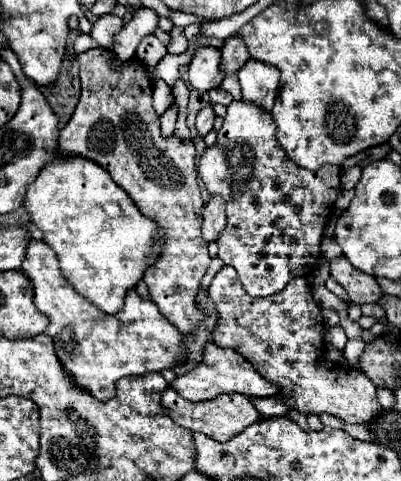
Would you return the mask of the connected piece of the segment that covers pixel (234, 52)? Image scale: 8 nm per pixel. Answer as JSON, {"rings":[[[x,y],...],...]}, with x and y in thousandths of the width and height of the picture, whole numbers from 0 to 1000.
{"rings":[[[566,79],[561,83],[561,96],[551,104],[551,133],[556,133],[561,158],[596,150],[596,141],[606,141],[616,121],[621,121],[621,108],[616,108],[616,96],[606,91],[601,79]]]}

